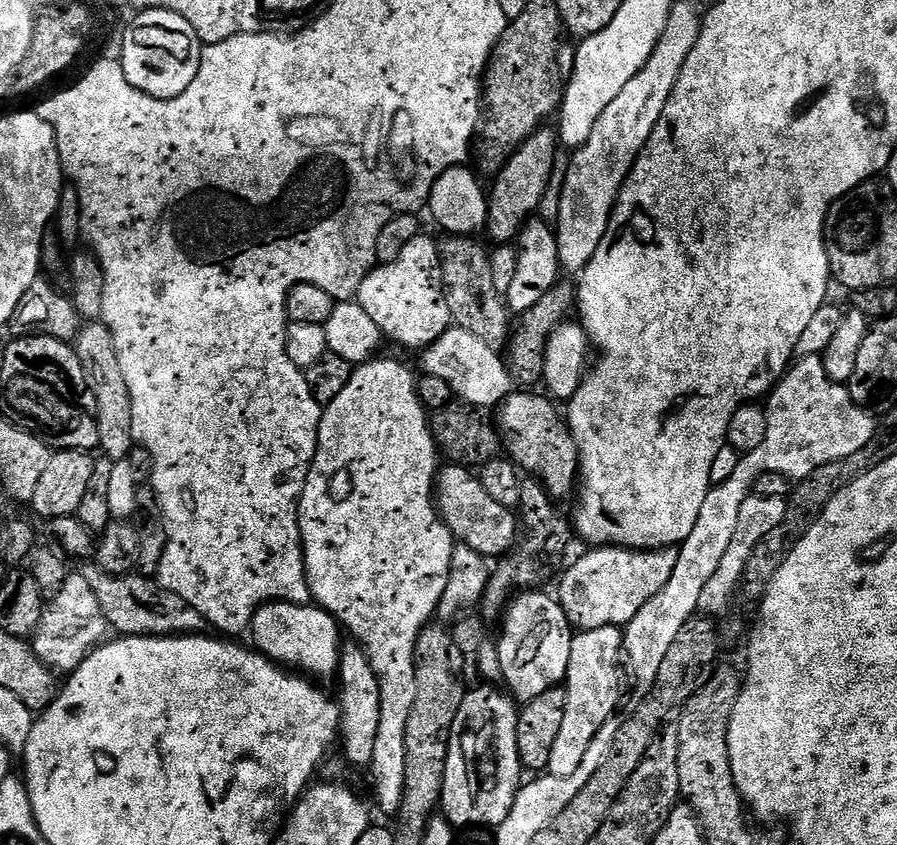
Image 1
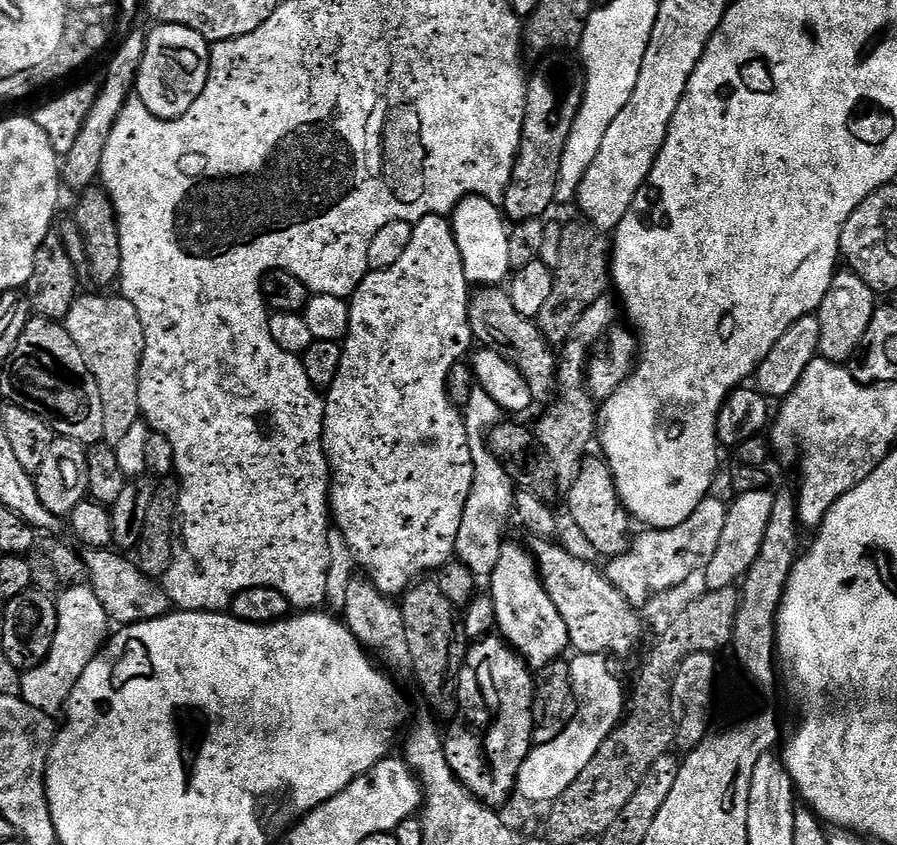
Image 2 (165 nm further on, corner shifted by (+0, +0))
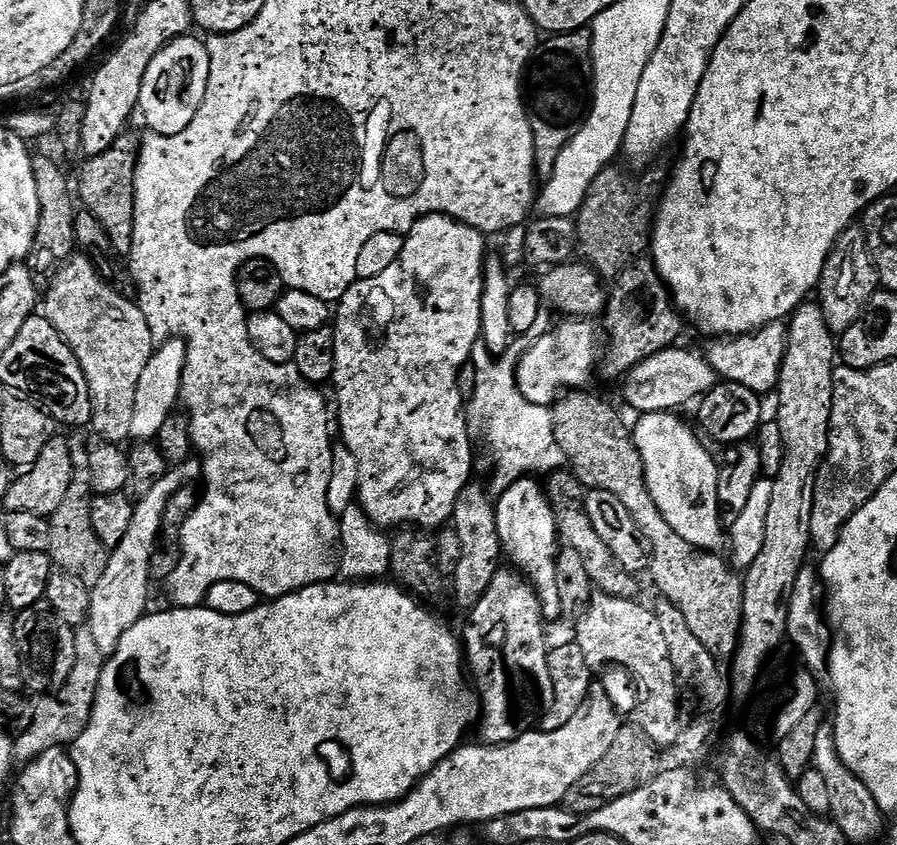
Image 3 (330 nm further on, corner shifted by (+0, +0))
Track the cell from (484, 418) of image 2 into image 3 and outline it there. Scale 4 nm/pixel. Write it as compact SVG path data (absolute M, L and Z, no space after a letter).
M542 304L536 321L528 330L517 335L500 357L495 357L486 346L486 340L478 338L471 348L469 361L475 366L477 385L474 394L467 401L465 419L469 431L478 436L482 434L494 458L494 466L488 481L489 493L499 496L514 482L523 479L527 474L544 472L551 474L565 469L567 460L562 448L554 438L553 416L549 407L538 406L526 401L517 384L517 366L522 354L534 346L542 335L551 332L554 327L555 313L550 307Z

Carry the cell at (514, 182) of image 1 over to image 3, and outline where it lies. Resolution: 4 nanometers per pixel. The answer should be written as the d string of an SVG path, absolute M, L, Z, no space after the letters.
M580 28L576 32L561 32L547 37L545 42L537 43L535 52L524 68L524 76L520 80L520 92L524 96L524 107L528 113L530 130L534 134L534 158L536 159L537 177L546 178L554 174L554 165L558 163L562 150L578 134L588 117L594 77L592 75L592 34L588 28Z

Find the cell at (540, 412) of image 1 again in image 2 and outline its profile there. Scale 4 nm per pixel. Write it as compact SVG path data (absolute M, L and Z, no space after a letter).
M589 455L580 463L580 473L567 488L568 512L576 523L578 531L584 535L584 540L603 558L620 556L630 547L628 531L634 528L633 521L620 501L616 483L612 472L608 468L608 461L599 455Z

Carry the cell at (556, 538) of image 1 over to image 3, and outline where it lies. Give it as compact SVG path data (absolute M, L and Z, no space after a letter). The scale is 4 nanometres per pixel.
M636 258L617 276L608 292L602 321L608 335L608 349L603 349L598 368L614 380L623 377L638 362L658 354L662 350L679 345L680 335L686 329L686 321L672 303L672 295L658 274L656 265L648 258Z

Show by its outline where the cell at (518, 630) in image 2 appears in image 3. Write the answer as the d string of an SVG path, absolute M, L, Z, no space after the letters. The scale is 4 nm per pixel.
M523 478L498 496L494 507L498 538L507 563L515 568L536 591L540 603L540 614L545 621L561 619L562 598L558 598L558 566L556 559L561 545L556 535L556 523L548 493L536 478Z

